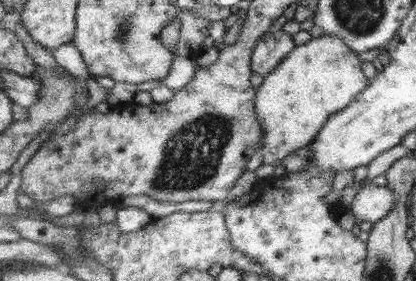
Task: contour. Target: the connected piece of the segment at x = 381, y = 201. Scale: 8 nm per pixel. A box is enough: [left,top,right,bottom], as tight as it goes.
[347,183,395,223]

